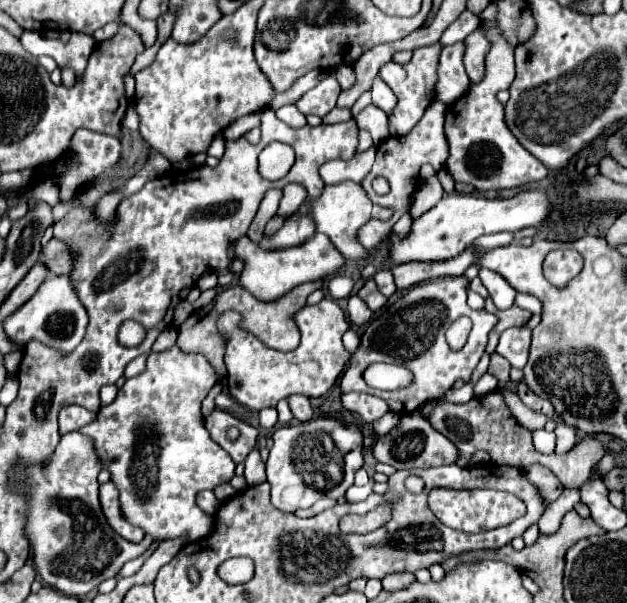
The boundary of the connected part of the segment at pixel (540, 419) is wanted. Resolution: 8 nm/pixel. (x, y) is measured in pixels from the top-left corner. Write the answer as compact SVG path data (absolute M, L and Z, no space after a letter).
M504 391L504 397L506 397L506 403L508 403L510 411L514 413L514 417L518 419L520 425L524 425L524 427L530 429L530 431L544 429L544 425L546 425L546 421L548 421L544 415L538 415L536 411L528 409L528 407L520 401L520 397L518 397L516 393L512 393L512 391Z

